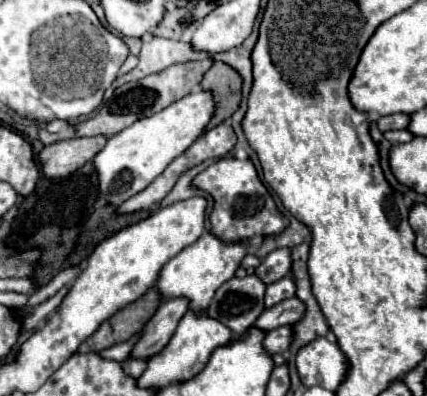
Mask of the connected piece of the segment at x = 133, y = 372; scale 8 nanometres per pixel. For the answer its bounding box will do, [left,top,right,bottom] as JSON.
[123,359,147,377]

